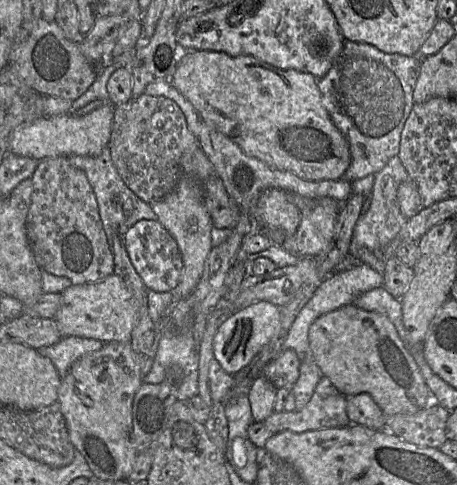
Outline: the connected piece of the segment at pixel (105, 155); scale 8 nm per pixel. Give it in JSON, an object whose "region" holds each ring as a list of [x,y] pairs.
{"region":[[[107,146],[99,156],[67,156],[70,163],[82,170],[95,194],[99,209],[99,216],[102,221],[107,241],[113,239],[113,232],[126,232],[128,228],[140,220],[157,220],[157,215],[150,205],[141,200],[131,191],[120,177],[111,159],[110,149]]]}

